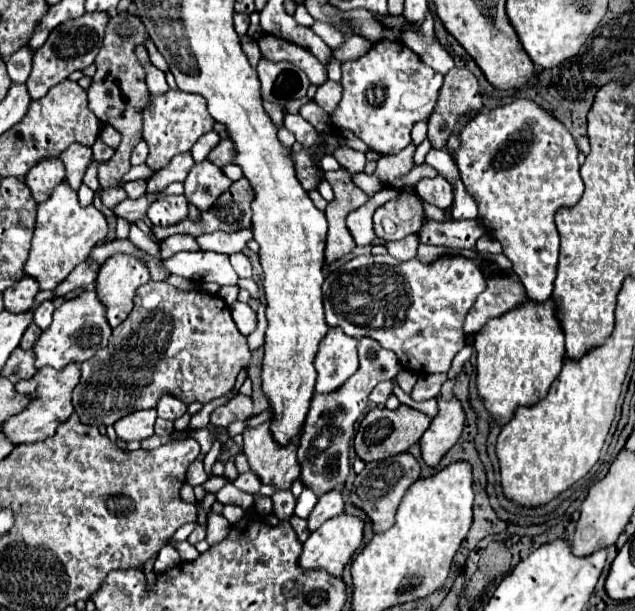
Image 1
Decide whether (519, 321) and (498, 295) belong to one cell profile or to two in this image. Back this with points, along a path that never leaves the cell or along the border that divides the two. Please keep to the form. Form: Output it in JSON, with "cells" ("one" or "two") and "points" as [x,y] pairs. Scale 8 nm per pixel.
{"cells":"two","points":[[475,336],[490,320],[495,320],[497,317],[506,316],[507,313],[514,312],[515,309],[522,308],[522,306],[525,306],[530,300]]}

